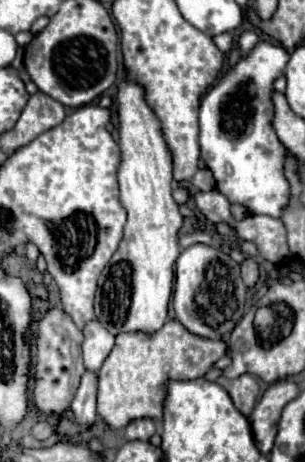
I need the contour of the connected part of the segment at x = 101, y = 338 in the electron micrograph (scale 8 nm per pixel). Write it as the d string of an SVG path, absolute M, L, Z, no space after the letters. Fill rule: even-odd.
M90 320L90 324L86 324L86 328L82 328L84 340L82 340L82 356L84 356L84 366L86 370L98 372L102 362L106 360L106 356L110 354L112 346L114 346L114 336L110 332L106 332L106 328L102 324L98 324L98 320Z

